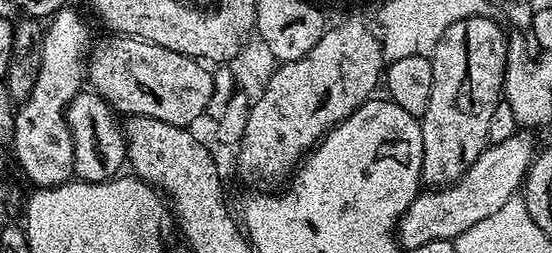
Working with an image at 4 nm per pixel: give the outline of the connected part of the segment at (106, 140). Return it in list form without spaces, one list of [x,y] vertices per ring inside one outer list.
[[[93,90],[77,92],[66,104],[66,121],[72,134],[74,147],[74,176],[88,183],[113,180],[123,171],[126,159],[126,133],[121,123],[117,124],[116,113]]]

